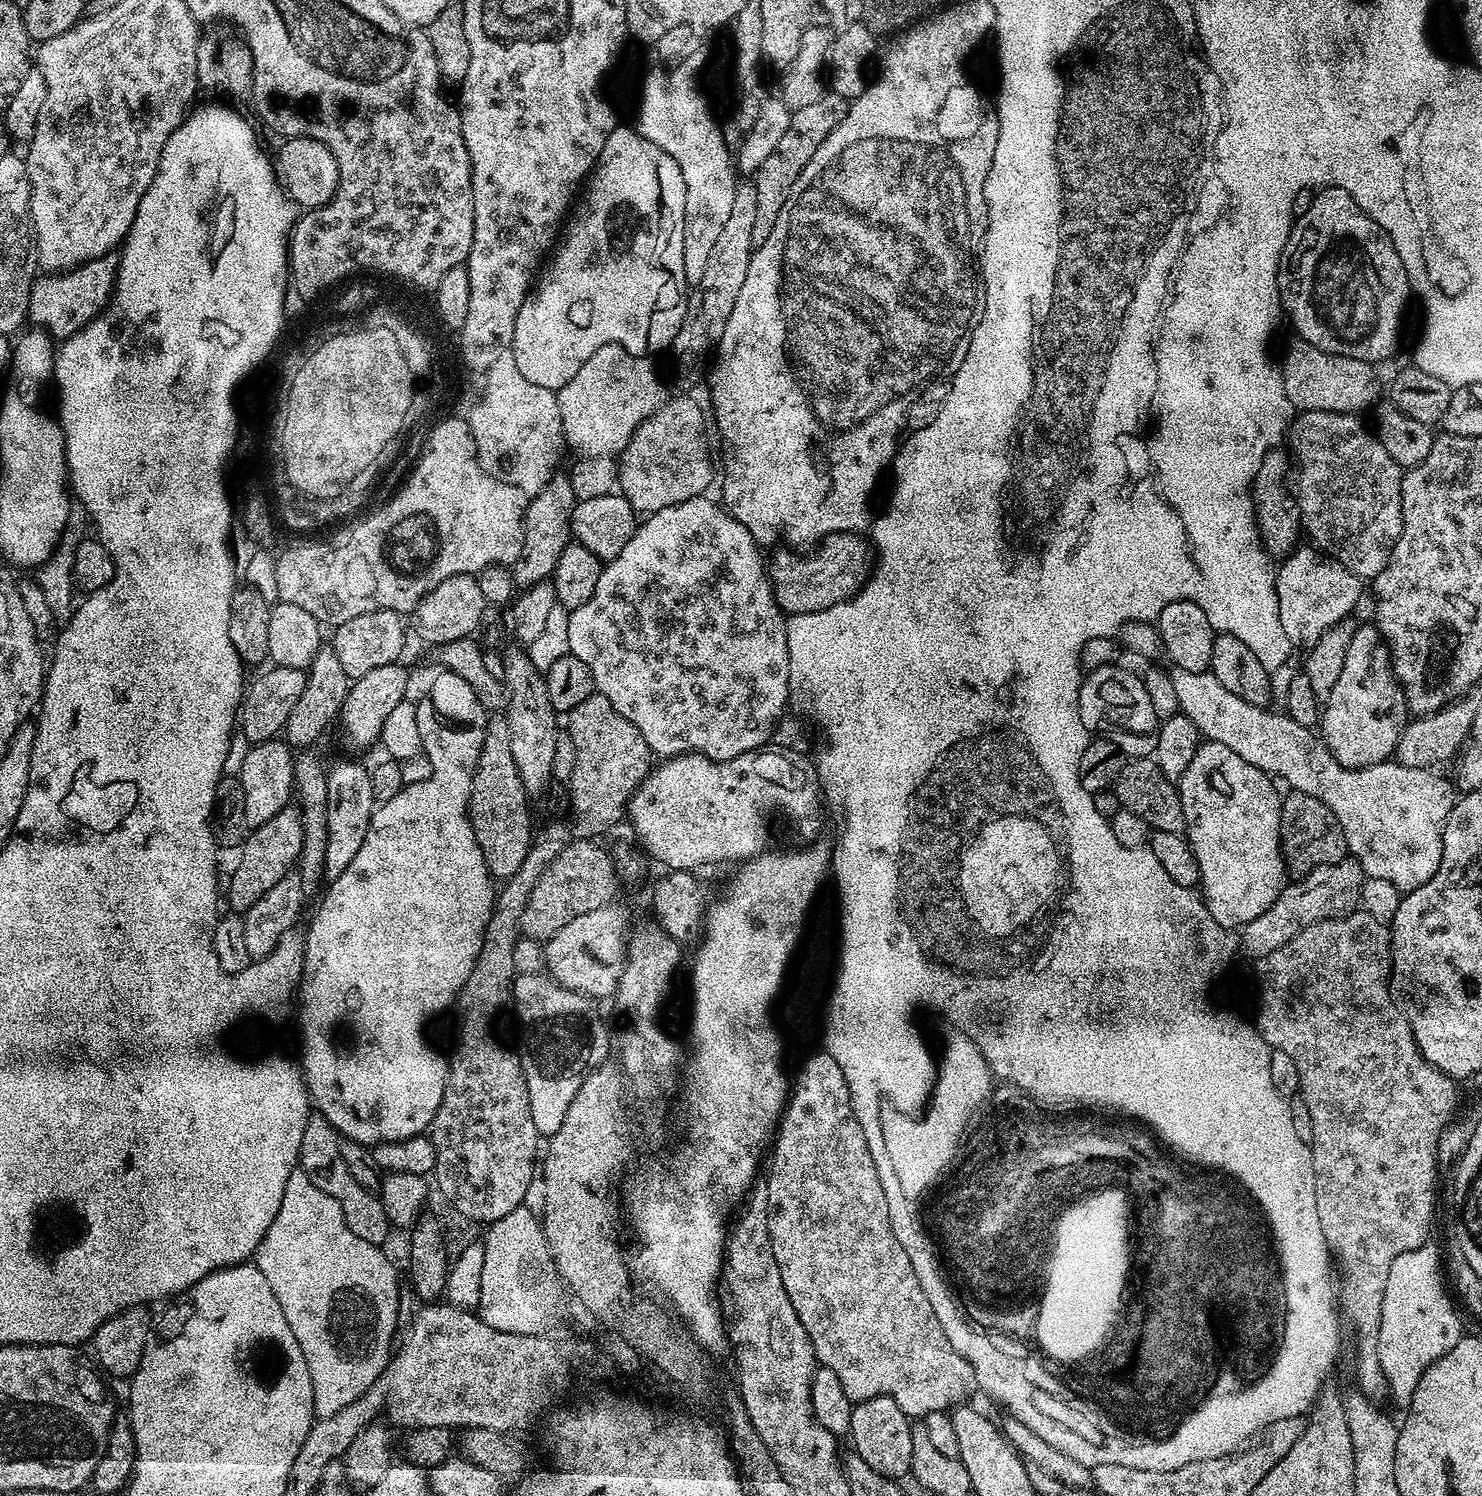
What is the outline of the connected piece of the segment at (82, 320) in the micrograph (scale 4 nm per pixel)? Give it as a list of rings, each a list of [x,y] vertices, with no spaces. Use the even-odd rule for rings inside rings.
[[[109,254],[88,260],[67,272],[41,275],[30,290],[27,319],[53,338],[71,336],[108,307],[114,296],[117,263],[117,257]]]

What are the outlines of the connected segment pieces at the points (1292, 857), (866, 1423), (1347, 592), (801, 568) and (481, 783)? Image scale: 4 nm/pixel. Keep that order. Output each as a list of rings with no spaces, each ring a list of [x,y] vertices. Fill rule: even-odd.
[[[1292,790],[1287,794],[1280,801],[1280,852],[1284,855],[1285,869],[1301,877],[1318,866],[1341,864],[1349,855],[1348,843],[1338,818],[1334,818],[1334,810],[1305,792]]]
[[[875,1396],[869,1400],[859,1401],[852,1409],[852,1417],[850,1418],[849,1433],[850,1439],[854,1447],[855,1455],[862,1458],[862,1462],[866,1462],[866,1466],[870,1466],[870,1470],[874,1470],[878,1474],[889,1478],[907,1477],[912,1470],[912,1455],[914,1454],[914,1446],[910,1443],[912,1437],[913,1421],[898,1406],[898,1402],[894,1402],[894,1398],[889,1396]]]
[[[1297,547],[1283,557],[1276,572],[1276,593],[1278,610],[1282,618],[1282,630],[1286,630],[1293,645],[1311,646],[1317,638],[1326,634],[1341,620],[1349,619],[1360,600],[1361,577],[1356,576],[1346,566],[1342,566],[1331,555],[1315,547]]]
[[[855,533],[830,535],[821,541],[818,554],[804,558],[792,553],[795,551],[779,549],[782,551],[770,560],[768,573],[773,596],[781,611],[789,615],[820,612],[856,595],[874,564],[871,545],[862,539]]]
[[[504,718],[489,719],[486,738],[476,760],[476,772],[472,775],[468,817],[488,872],[497,881],[508,880],[516,873],[532,845],[534,827],[532,816],[528,813],[528,803],[528,791],[522,786],[522,778],[518,774],[518,766],[514,766],[514,754],[510,750],[508,721]]]

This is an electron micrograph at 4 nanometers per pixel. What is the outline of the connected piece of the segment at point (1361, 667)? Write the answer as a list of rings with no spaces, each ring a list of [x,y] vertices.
[[[1375,623],[1360,624],[1350,638],[1350,646],[1346,650],[1346,662],[1342,666],[1342,675],[1334,682],[1334,690],[1330,690],[1330,698],[1322,708],[1322,739],[1329,750],[1344,768],[1368,768],[1372,764],[1385,763],[1395,753],[1396,743],[1402,730],[1408,725],[1410,713],[1408,703],[1396,675],[1392,669],[1392,653],[1388,644],[1380,635]]]

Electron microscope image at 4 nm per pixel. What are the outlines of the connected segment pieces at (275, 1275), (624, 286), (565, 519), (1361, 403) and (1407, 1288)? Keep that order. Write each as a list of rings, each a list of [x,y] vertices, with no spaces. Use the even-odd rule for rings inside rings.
[[[299,1170],[292,1172],[290,1178],[286,1182],[286,1194],[282,1198],[282,1206],[278,1208],[278,1214],[274,1216],[274,1222],[270,1224],[270,1230],[266,1230],[266,1234],[262,1238],[262,1242],[256,1247],[254,1263],[258,1270],[262,1270],[266,1282],[270,1282],[270,1290],[274,1290],[274,1298],[278,1298],[278,1306],[282,1306],[282,1314],[286,1314],[286,1322],[290,1322],[290,1330],[294,1330],[294,1338],[298,1338],[298,1346],[302,1346],[302,1354],[306,1354],[306,1366],[310,1366],[310,1382],[314,1386],[314,1402],[312,1403],[313,1413],[317,1417],[333,1416],[338,1414],[338,1410],[342,1410],[346,1406],[350,1406],[350,1402],[354,1402],[368,1389],[374,1381],[384,1373],[384,1367],[388,1365],[390,1359],[390,1351],[388,1347],[392,1344],[392,1335],[396,1332],[396,1319],[400,1316],[400,1280],[396,1277],[396,1268],[380,1253],[381,1249],[375,1244],[366,1242],[362,1238],[358,1238],[358,1234],[354,1234],[354,1230],[350,1230],[350,1226],[346,1226],[346,1218],[342,1214],[342,1206],[338,1206],[338,1202],[334,1198],[330,1198],[330,1194],[326,1194],[322,1190],[318,1190],[318,1186],[314,1186],[314,1182],[310,1182],[310,1178],[306,1178],[306,1174]]]
[[[617,126],[606,138],[606,146],[602,146],[602,154],[590,173],[587,188],[584,204],[577,203],[567,221],[568,237],[559,241],[556,257],[554,252],[552,265],[551,260],[547,265],[548,273],[546,268],[535,285],[534,295],[529,294],[522,302],[518,322],[514,322],[510,354],[518,370],[522,370],[522,378],[534,382],[534,386],[553,390],[566,386],[566,382],[586,366],[586,358],[607,344],[622,346],[635,356],[645,355],[649,351],[648,335],[652,332],[652,315],[656,307],[663,302],[664,296],[686,284],[683,272],[686,184],[678,163],[670,154],[640,136],[635,127]],[[671,248],[672,272],[663,260],[664,252]]]
[[[554,474],[546,482],[546,486],[528,502],[528,509],[524,515],[524,541],[522,554],[511,565],[510,571],[517,585],[531,586],[540,583],[549,574],[556,571],[558,558],[562,558],[562,550],[573,539],[572,515],[577,498],[569,477]]]
[[[1293,339],[1293,344],[1284,352],[1284,364],[1279,365],[1282,386],[1286,390],[1286,398],[1290,398],[1293,409],[1300,412],[1350,412],[1363,413],[1363,408],[1371,409],[1377,403],[1380,388],[1376,385],[1373,365],[1362,362],[1358,358],[1346,358],[1338,354],[1330,354],[1310,346],[1302,339]]]
[[[1429,1242],[1406,1254],[1398,1254],[1398,1258],[1394,1258],[1394,1266],[1390,1266],[1390,1274],[1386,1274],[1386,1295],[1382,1298],[1382,1322],[1378,1326],[1376,1339],[1378,1362],[1382,1366],[1382,1374],[1388,1383],[1390,1400],[1404,1406],[1411,1405],[1414,1390],[1418,1390],[1418,1382],[1422,1374],[1426,1374],[1429,1366],[1438,1362],[1442,1354],[1454,1350],[1462,1335],[1460,1316],[1456,1313],[1457,1305],[1450,1292],[1448,1297],[1448,1292],[1444,1289],[1444,1276],[1440,1273],[1440,1252],[1434,1244]]]

